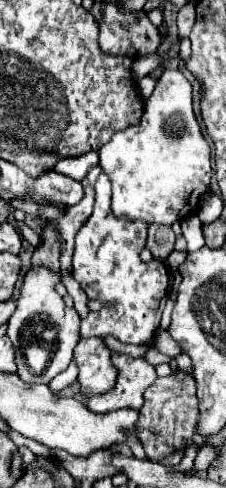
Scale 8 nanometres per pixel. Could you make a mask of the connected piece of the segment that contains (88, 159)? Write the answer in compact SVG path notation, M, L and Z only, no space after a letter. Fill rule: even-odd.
M89 151L89 153L81 155L81 157L69 157L65 161L59 161L55 171L81 181L95 165L99 165L99 153L97 151Z

